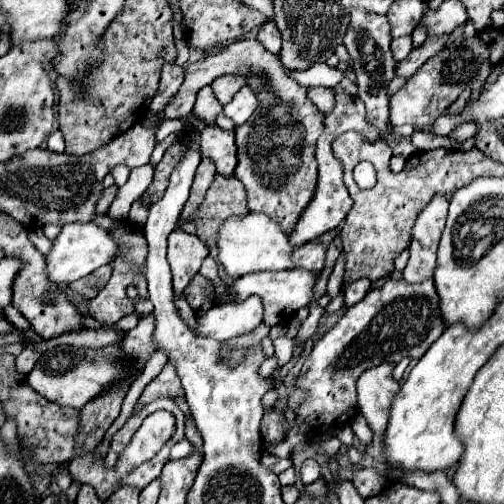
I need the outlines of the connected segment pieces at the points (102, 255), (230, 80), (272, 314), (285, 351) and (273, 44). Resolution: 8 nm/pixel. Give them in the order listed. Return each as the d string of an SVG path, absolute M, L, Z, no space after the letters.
M93 221L91 223L65 225L61 229L59 237L53 241L53 249L45 257L47 259L47 267L49 267L49 279L53 283L67 285L67 283L75 281L75 279L81 279L81 277L93 273L101 265L111 263L115 255L117 255L117 243L115 243L111 231L101 229Z
M221 75L211 83L211 89L215 91L215 97L219 99L219 103L226 105L244 85L246 85L245 77Z
M287 269L287 271L259 271L259 273L249 273L239 277L233 285L231 291L237 293L235 301L243 301L249 295L259 295L263 299L263 307L265 307L265 315L263 315L263 323L267 325L277 325L281 323L281 315L289 317L291 311L297 311L301 307L307 307L313 299L315 299L315 283L319 281L321 273L313 275L313 271L301 271L301 269Z
M283 335L283 337L275 339L275 341L273 341L273 345L275 345L275 355L277 355L277 359L281 361L281 365L285 365L285 363L291 359L293 339L291 339L291 337L287 337L287 335Z
M271 21L265 23L265 25L259 29L257 39L263 43L263 47L265 47L267 51L279 53L279 49L281 49L281 33L277 31L277 27L275 27Z

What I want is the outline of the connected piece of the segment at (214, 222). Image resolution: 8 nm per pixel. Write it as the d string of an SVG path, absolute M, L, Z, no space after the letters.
M215 177L215 183L207 191L205 201L201 203L199 211L193 215L193 223L197 225L197 237L203 239L209 249L215 249L217 231L221 223L233 215L247 215L247 199L245 189L239 179L235 177Z

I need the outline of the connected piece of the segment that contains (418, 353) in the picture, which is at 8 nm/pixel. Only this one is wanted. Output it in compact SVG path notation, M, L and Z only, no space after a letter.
M385 279L383 285L371 289L365 295L365 299L361 299L357 305L349 307L345 311L345 315L337 321L337 325L315 343L311 355L303 363L299 379L297 379L297 385L301 389L309 391L307 399L303 401L303 405L297 411L297 419L309 423L313 429L319 429L321 425L333 427L339 423L347 423L349 419L353 419L357 415L355 385L363 371L377 367L381 363L387 363L387 361L391 365L395 365L403 357L421 359L425 355L425 351L431 347L431 343L437 341L437 337L443 331L445 331L445 321L439 315L439 295L437 295L433 279L425 279L415 285L407 283L405 279L399 279L399 281Z

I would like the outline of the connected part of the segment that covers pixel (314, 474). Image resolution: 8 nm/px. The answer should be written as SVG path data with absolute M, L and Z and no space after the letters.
M307 459L307 461L301 465L299 475L301 475L303 485L309 485L309 483L313 483L313 481L317 481L317 479L321 477L321 467L319 467L319 463L317 463L317 461Z

